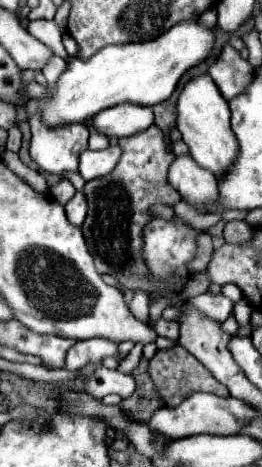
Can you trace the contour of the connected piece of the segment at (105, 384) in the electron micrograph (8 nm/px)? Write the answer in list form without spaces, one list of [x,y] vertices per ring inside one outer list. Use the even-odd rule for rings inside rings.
[[[98,366],[98,370],[86,380],[84,392],[94,396],[96,400],[102,400],[106,394],[118,394],[118,392],[120,392],[120,398],[130,398],[134,388],[136,388],[134,376]]]

